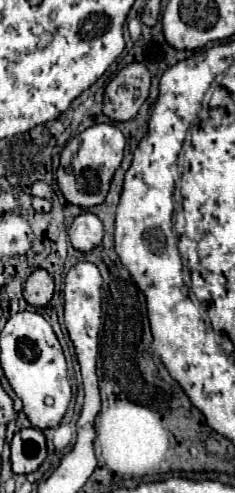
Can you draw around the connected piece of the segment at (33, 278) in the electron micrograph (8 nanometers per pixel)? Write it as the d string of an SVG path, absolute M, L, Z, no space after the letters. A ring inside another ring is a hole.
M34 269L24 283L24 299L32 307L44 307L54 293L54 281L44 269Z

